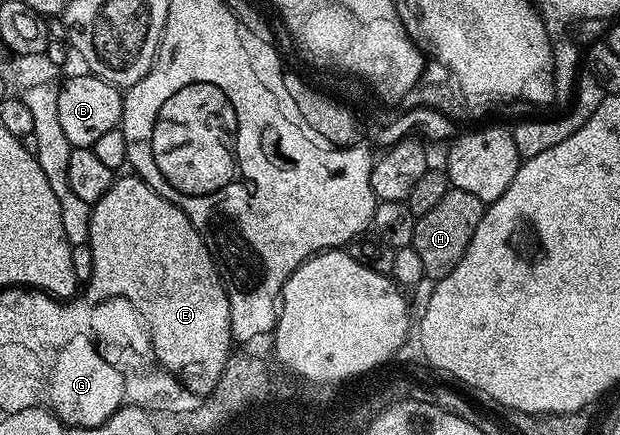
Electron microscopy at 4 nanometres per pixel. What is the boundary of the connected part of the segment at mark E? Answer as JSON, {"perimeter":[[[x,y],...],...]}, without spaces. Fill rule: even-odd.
{"perimeter":[[[119,175],[116,176],[115,181],[109,187],[109,191],[105,191],[105,195],[101,195],[101,199],[91,207],[91,222],[89,223],[87,244],[92,249],[93,271],[92,277],[85,283],[85,289],[87,289],[86,300],[91,305],[95,305],[114,297],[127,299],[129,303],[135,305],[136,311],[142,317],[147,329],[154,331],[159,355],[163,357],[163,361],[167,362],[167,365],[171,365],[172,368],[185,371],[188,385],[194,386],[195,389],[206,390],[208,386],[212,385],[212,382],[218,376],[219,369],[222,368],[222,363],[233,353],[233,348],[231,348],[233,338],[231,336],[231,324],[229,323],[229,299],[227,298],[227,287],[224,285],[220,270],[217,268],[216,258],[213,256],[212,250],[209,248],[202,232],[196,229],[195,224],[176,205],[169,203],[169,199],[165,199],[157,191],[153,191],[153,187],[149,187],[139,177],[134,175],[123,177],[123,175]]]}

